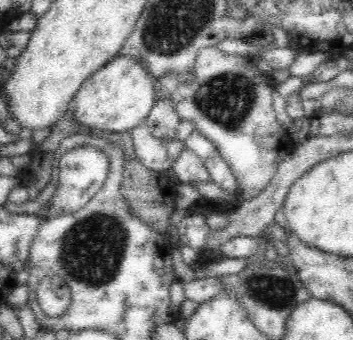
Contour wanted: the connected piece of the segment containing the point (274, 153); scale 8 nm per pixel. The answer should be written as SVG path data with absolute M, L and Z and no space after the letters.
M217 47L198 50L195 59L194 81L191 84L180 83L178 75L165 73L156 81L156 100L170 97L174 111L181 120L194 124L194 129L205 136L218 149L220 156L228 163L235 180L238 182L238 199L252 200L269 187L279 164L291 151L294 140L284 131L278 122L272 107L272 79L264 78L251 57L229 56Z

